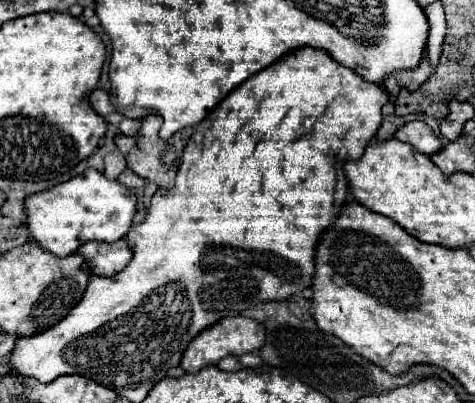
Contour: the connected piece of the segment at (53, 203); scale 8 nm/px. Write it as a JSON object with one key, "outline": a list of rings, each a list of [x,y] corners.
{"outline":[[[86,169],[82,175],[66,183],[26,197],[24,209],[28,215],[28,231],[42,249],[56,257],[72,255],[82,243],[88,241],[118,241],[128,233],[136,213],[136,195],[126,189],[128,187],[122,183],[106,179],[100,171]]]}

